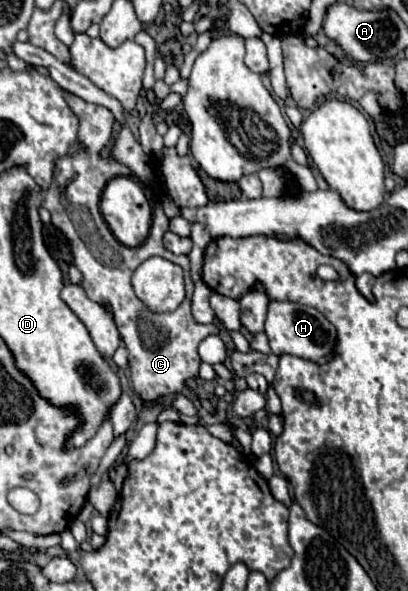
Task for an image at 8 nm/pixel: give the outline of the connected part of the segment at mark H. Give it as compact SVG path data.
M269 300L267 318L265 318L265 334L269 338L271 352L277 356L293 354L313 362L325 362L327 358L331 358L333 346L335 346L335 328L331 326L331 322L323 314L319 314L315 308L303 306L291 300Z

